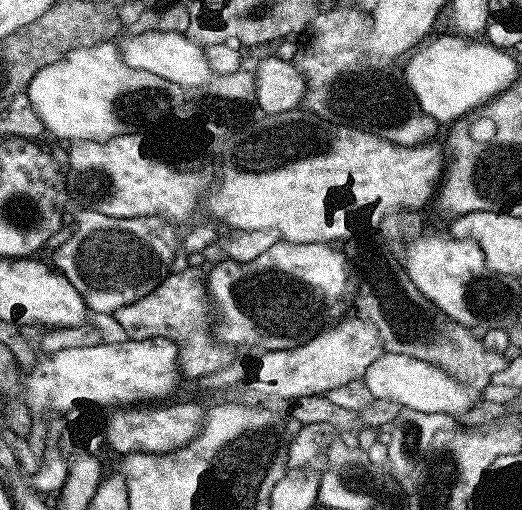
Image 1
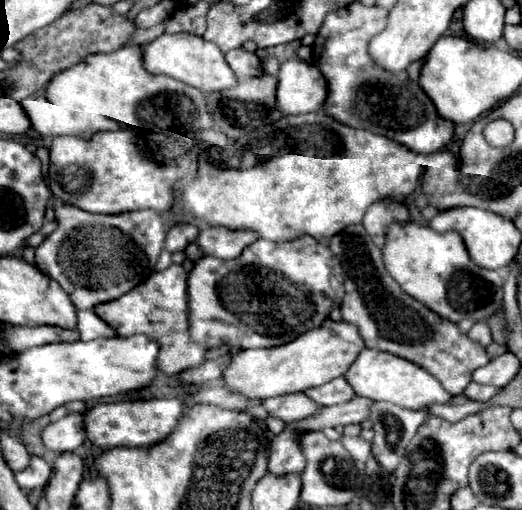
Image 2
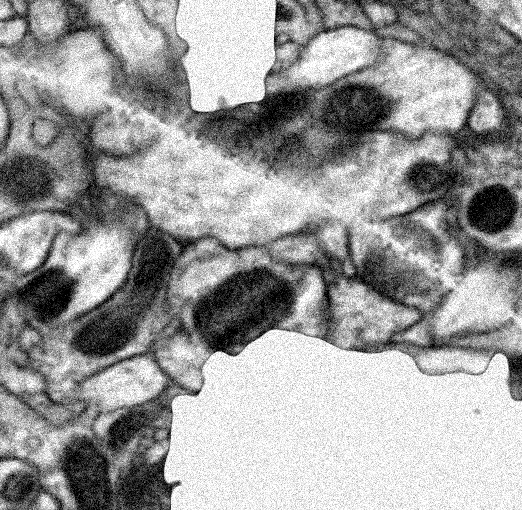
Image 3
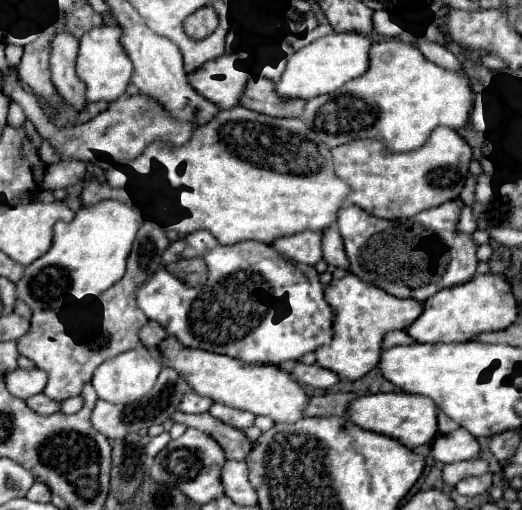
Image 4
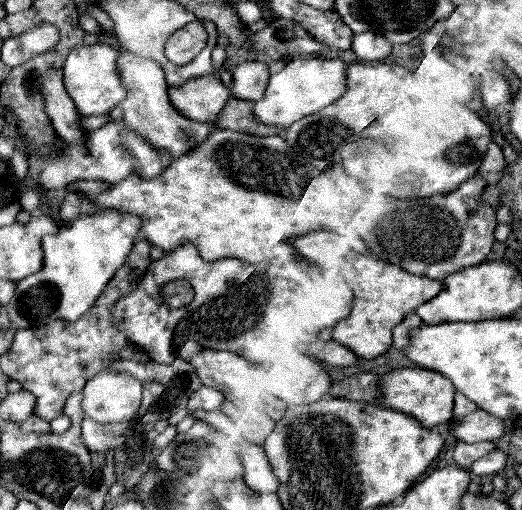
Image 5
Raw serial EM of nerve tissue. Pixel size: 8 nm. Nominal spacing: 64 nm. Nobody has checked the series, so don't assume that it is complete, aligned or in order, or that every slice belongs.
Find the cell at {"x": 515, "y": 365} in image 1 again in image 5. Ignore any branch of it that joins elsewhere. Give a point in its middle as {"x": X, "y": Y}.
{"x": 15, "y": 407}

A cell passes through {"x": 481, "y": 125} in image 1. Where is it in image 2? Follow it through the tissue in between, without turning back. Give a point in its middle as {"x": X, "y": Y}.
{"x": 497, "y": 137}

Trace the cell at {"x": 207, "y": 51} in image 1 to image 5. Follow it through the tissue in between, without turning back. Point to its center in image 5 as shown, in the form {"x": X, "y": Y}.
{"x": 251, "y": 79}

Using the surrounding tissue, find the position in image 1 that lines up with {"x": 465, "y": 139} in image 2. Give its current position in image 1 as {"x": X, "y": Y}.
{"x": 448, "y": 136}

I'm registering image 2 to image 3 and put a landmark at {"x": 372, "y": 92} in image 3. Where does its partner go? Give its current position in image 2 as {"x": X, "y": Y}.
{"x": 159, "y": 98}

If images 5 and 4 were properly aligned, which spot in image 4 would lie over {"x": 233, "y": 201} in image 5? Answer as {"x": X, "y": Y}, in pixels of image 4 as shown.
{"x": 248, "y": 181}

